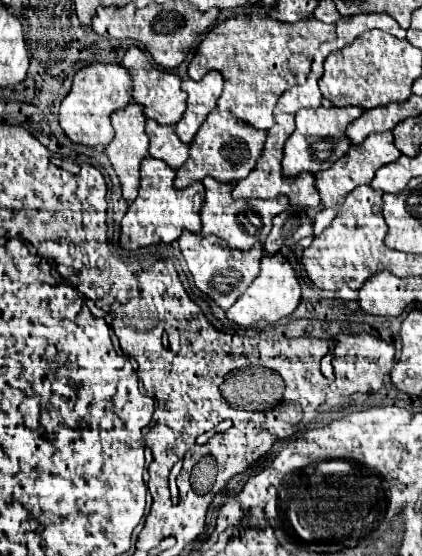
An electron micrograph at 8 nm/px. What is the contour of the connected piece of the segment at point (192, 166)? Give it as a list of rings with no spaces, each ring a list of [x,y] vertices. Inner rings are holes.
[[[212,111],[190,143],[188,161],[176,171],[174,185],[178,189],[190,187],[194,181],[202,181],[206,175],[212,175],[218,181],[238,181],[250,175],[256,167],[258,157],[262,155],[262,147],[266,143],[266,129],[256,129],[246,121],[240,121],[230,111]]]

